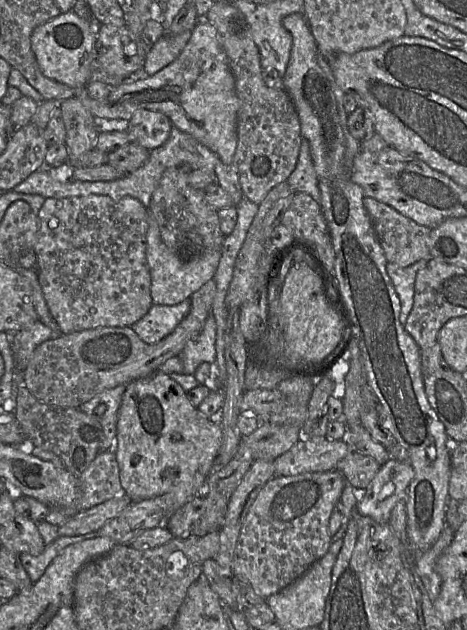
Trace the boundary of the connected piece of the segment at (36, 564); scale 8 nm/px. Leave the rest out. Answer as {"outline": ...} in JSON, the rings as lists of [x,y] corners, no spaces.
{"outline":[[[91,532],[85,535],[78,536],[59,536],[52,543],[45,545],[44,551],[38,556],[32,556],[30,554],[20,554],[20,561],[26,570],[30,580],[37,582],[46,572],[52,561],[58,556],[58,554],[67,546],[72,544],[93,539],[100,536],[98,532]]]}

